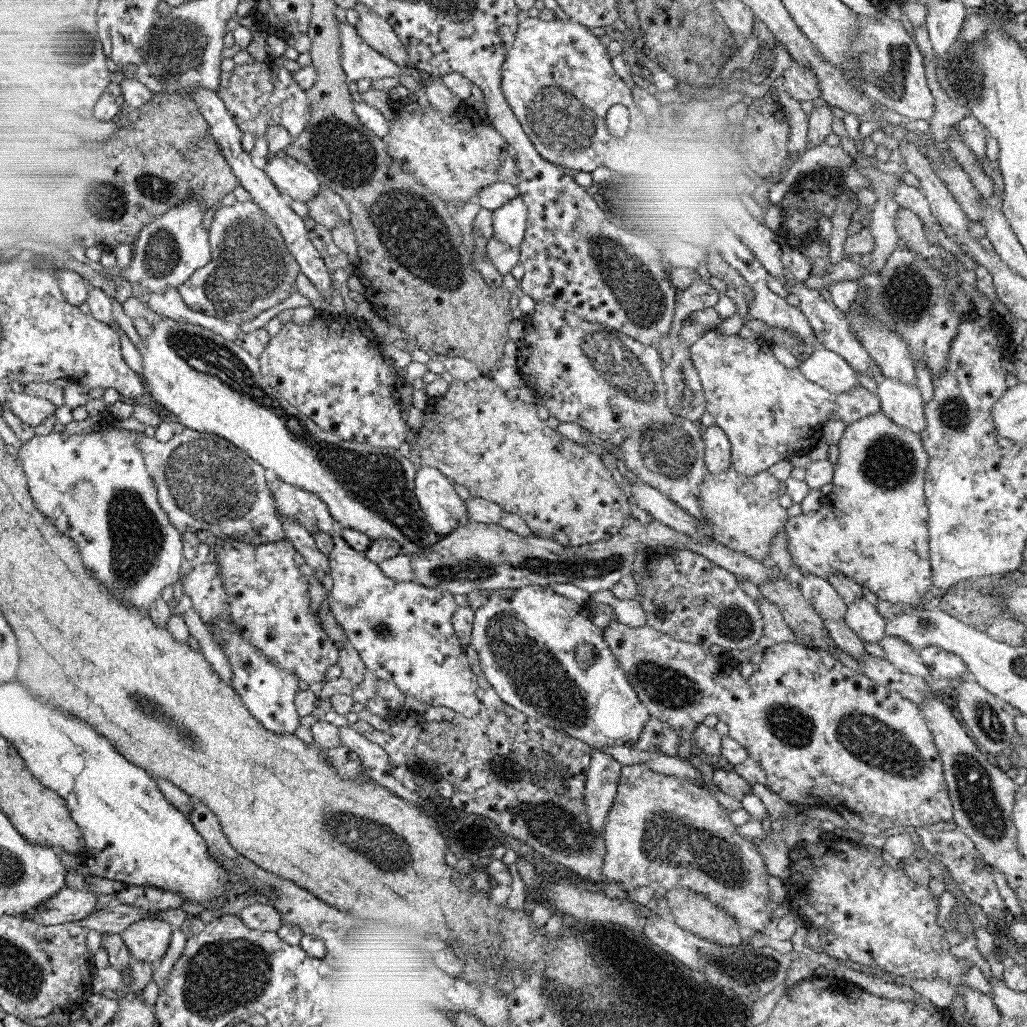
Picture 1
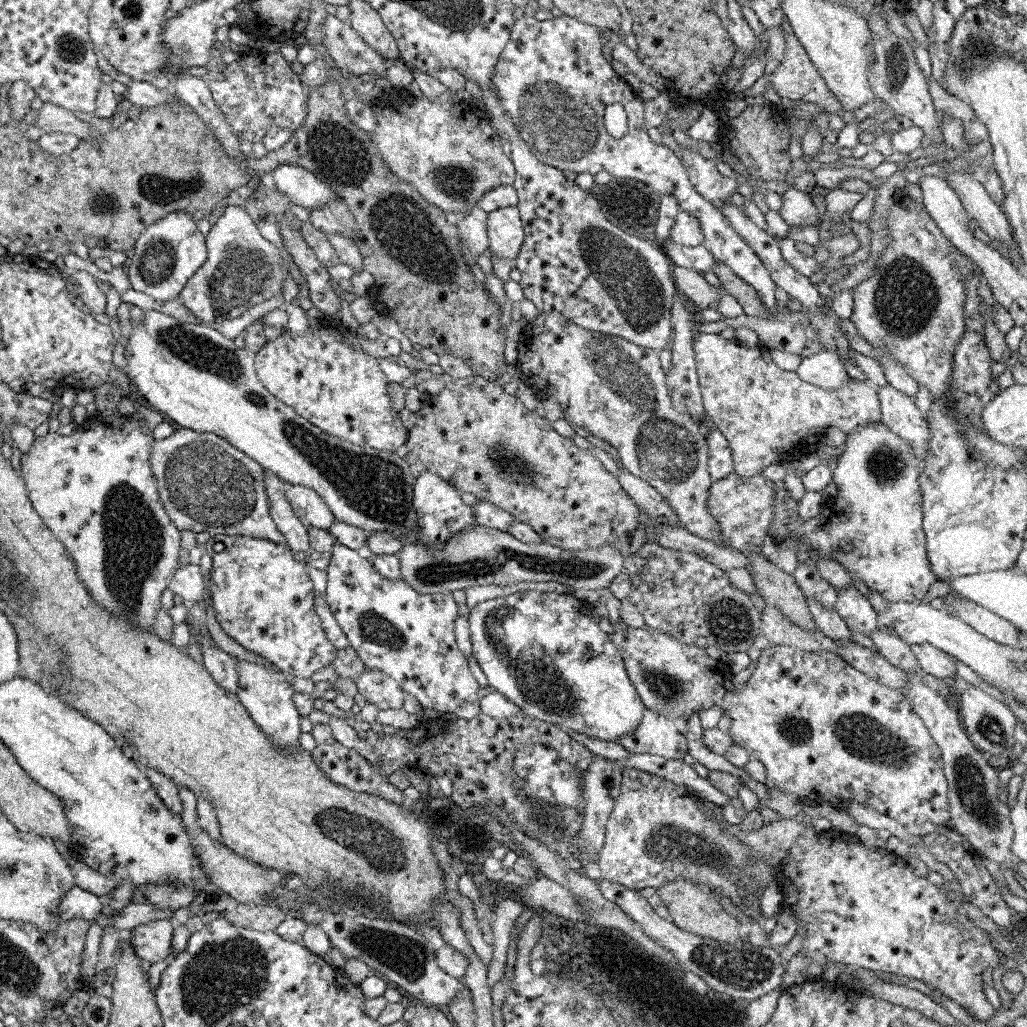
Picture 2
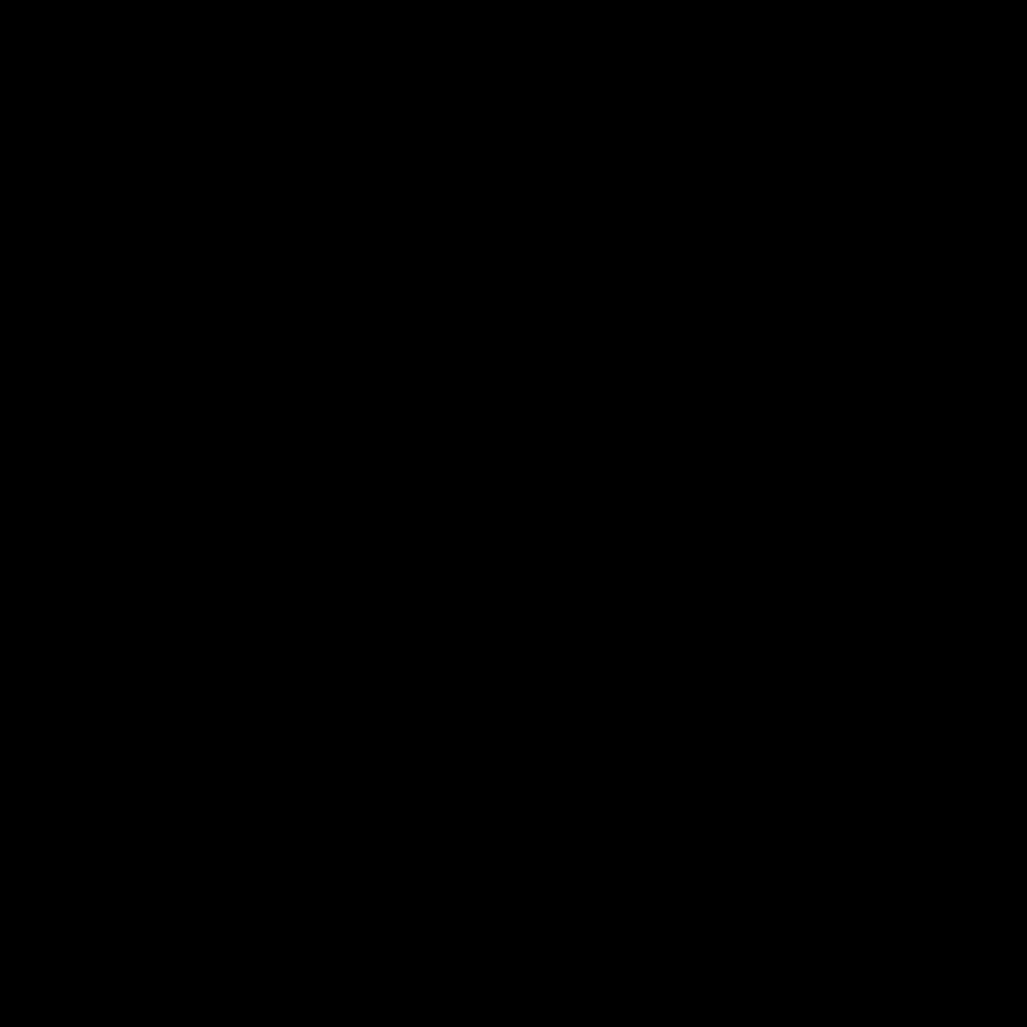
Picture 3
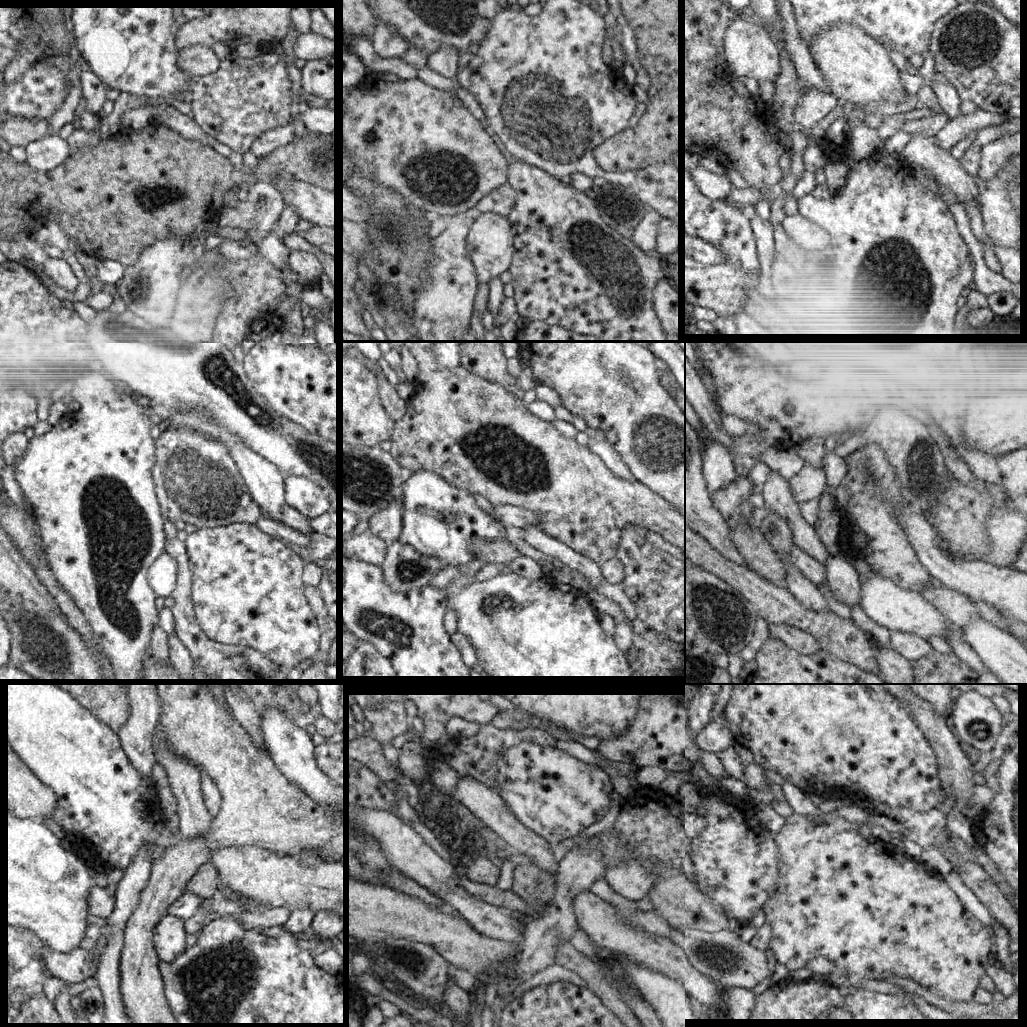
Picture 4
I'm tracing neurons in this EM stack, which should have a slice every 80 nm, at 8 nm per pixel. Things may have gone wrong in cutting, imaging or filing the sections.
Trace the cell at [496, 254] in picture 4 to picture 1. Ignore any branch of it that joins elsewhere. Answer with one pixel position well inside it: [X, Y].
[509, 224]

